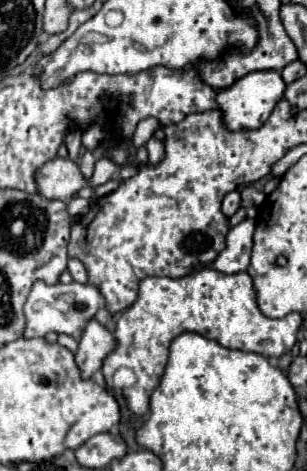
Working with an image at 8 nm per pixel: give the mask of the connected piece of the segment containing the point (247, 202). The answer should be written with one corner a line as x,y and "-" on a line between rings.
246,186
242,188
242,206
250,208
250,206
260,206
266,200
266,194
256,190
254,186

